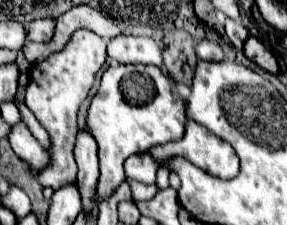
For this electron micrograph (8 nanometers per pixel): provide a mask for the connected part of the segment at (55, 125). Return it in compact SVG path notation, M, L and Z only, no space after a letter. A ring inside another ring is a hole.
M79 28L73 32L71 40L65 44L61 52L51 54L47 60L33 64L29 70L29 86L25 94L25 104L29 110L33 110L35 118L41 122L41 126L47 130L51 146L49 152L49 164L41 170L31 170L31 174L37 178L41 186L51 186L53 190L61 188L63 184L69 184L77 176L77 164L73 158L73 146L75 146L75 134L77 134L77 112L81 102L87 98L97 72L105 64L107 58L107 42L93 34L91 30Z

